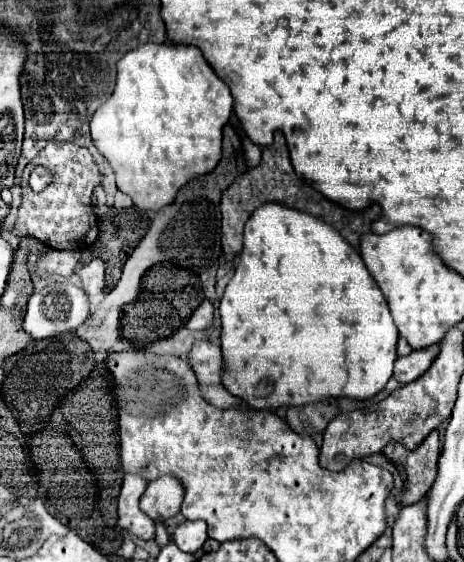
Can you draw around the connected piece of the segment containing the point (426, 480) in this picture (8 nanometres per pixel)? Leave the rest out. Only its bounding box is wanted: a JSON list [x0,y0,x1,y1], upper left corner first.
[383,431,441,505]

